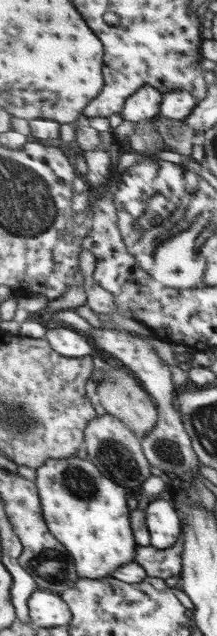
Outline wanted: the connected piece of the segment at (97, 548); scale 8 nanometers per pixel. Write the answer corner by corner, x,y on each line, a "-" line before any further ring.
77,456
49,459
36,469
44,517
49,530
71,554
80,577
109,579
119,568
133,563
137,555
127,492
124,485
105,476
95,462

